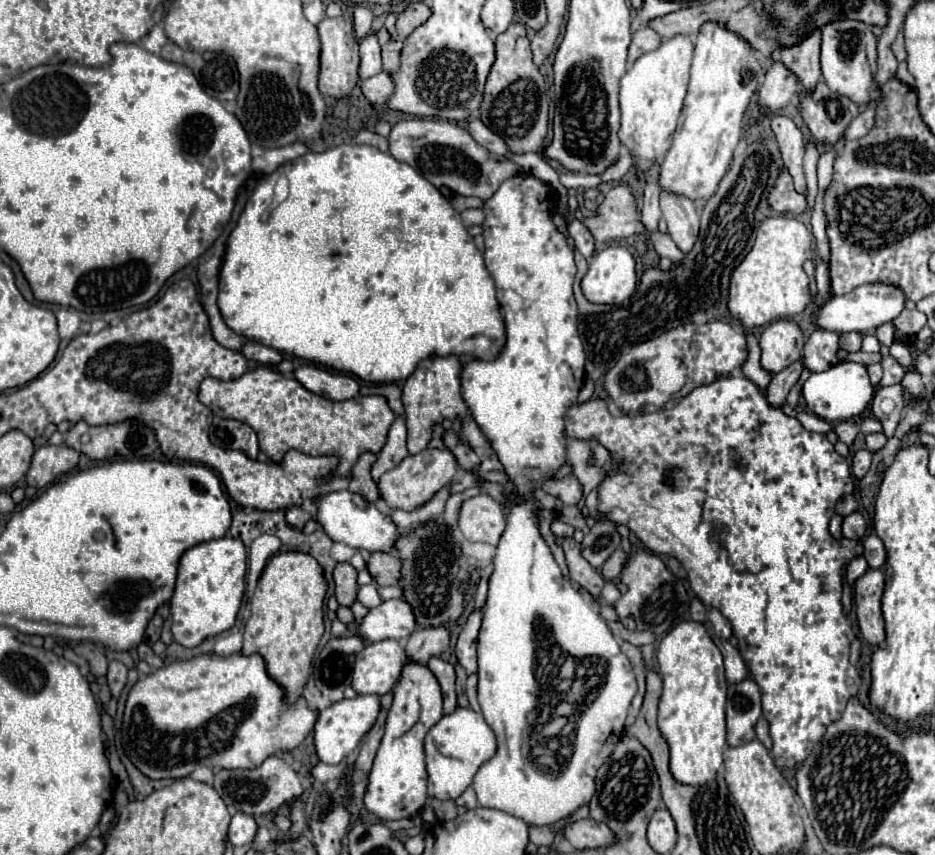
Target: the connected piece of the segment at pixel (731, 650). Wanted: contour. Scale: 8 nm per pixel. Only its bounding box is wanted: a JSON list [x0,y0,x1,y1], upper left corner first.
[713,635,749,683]

